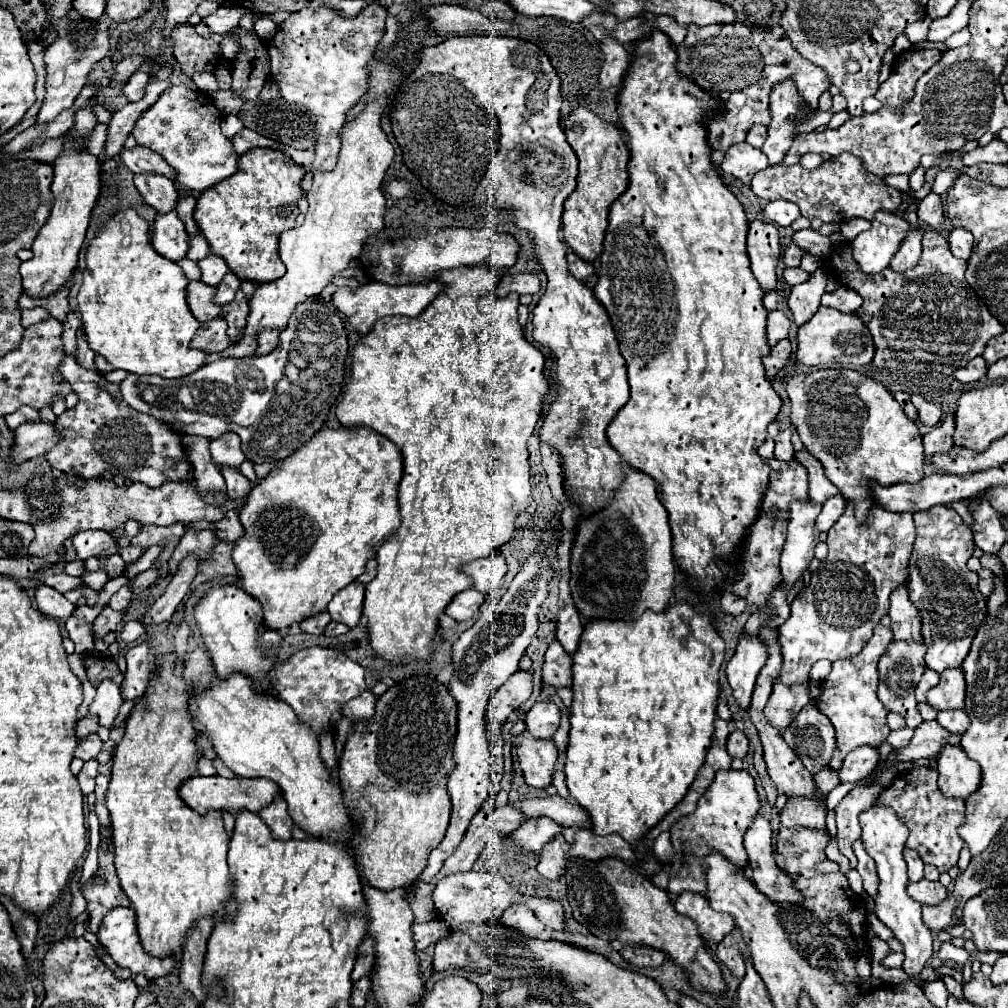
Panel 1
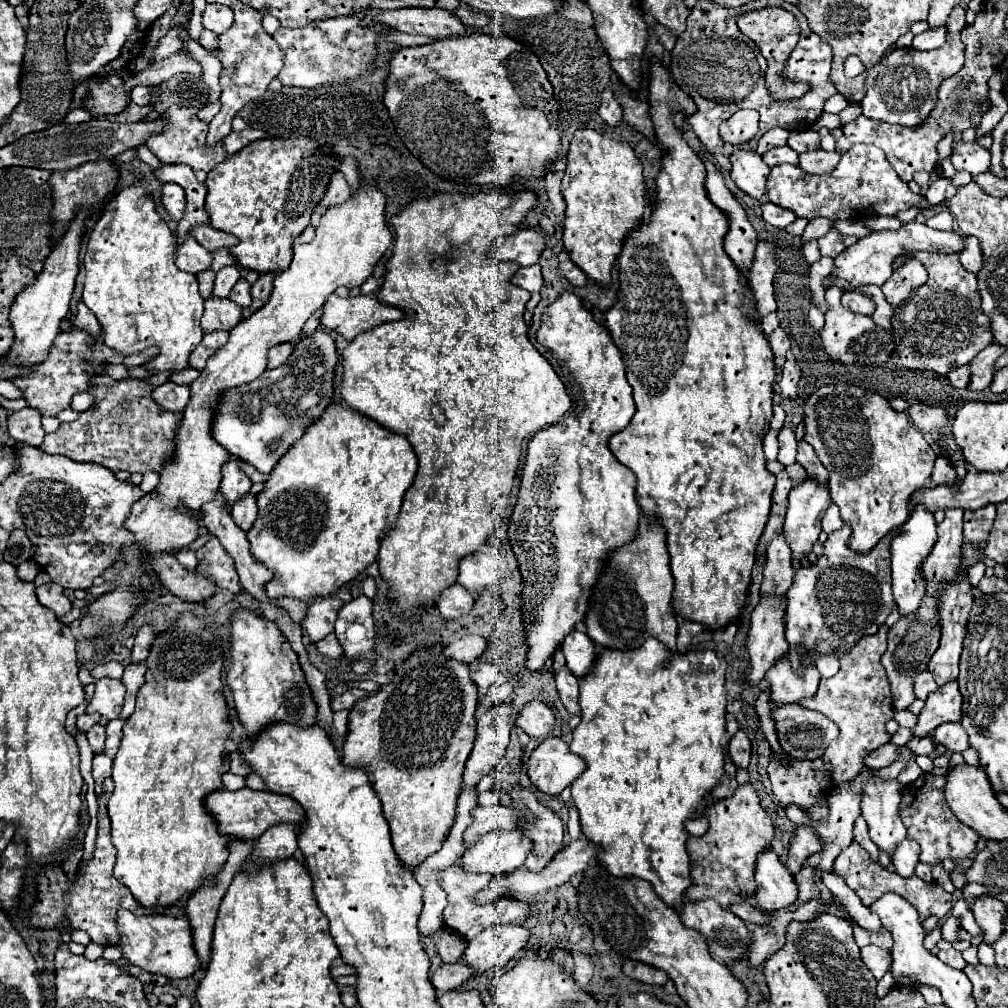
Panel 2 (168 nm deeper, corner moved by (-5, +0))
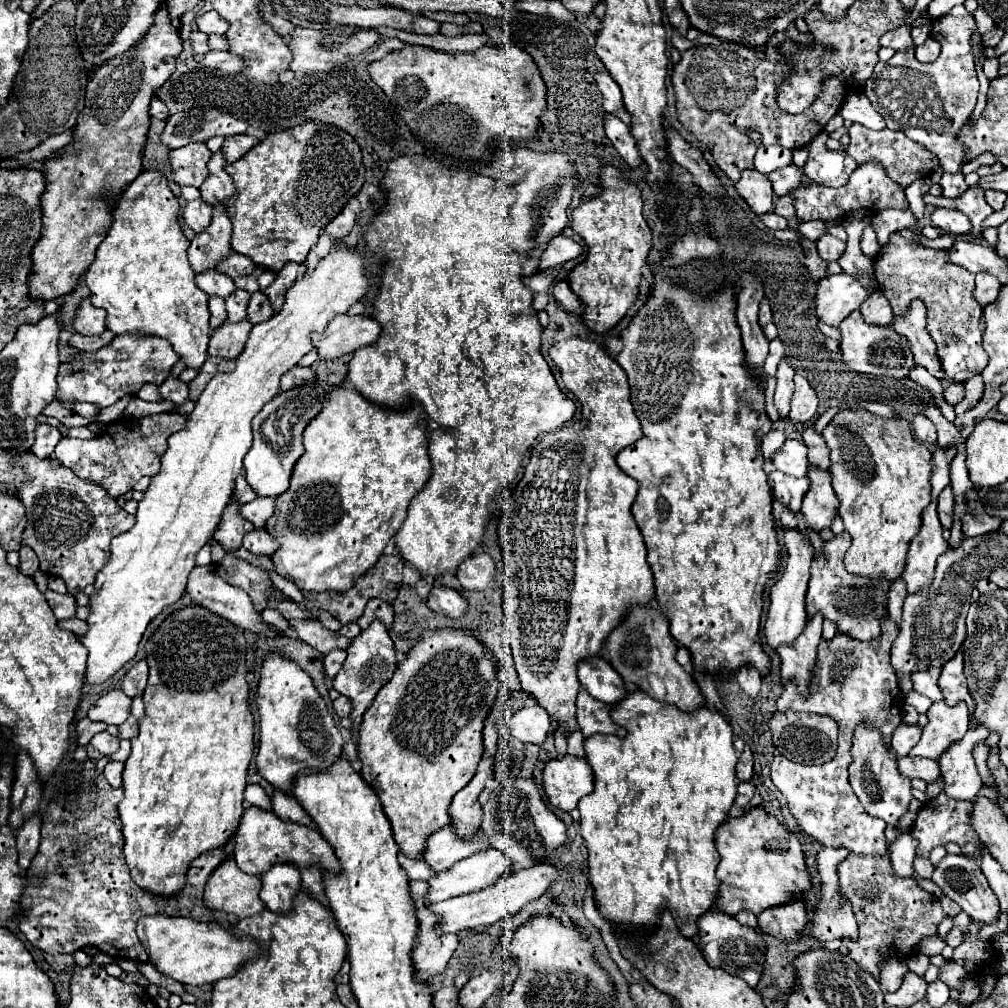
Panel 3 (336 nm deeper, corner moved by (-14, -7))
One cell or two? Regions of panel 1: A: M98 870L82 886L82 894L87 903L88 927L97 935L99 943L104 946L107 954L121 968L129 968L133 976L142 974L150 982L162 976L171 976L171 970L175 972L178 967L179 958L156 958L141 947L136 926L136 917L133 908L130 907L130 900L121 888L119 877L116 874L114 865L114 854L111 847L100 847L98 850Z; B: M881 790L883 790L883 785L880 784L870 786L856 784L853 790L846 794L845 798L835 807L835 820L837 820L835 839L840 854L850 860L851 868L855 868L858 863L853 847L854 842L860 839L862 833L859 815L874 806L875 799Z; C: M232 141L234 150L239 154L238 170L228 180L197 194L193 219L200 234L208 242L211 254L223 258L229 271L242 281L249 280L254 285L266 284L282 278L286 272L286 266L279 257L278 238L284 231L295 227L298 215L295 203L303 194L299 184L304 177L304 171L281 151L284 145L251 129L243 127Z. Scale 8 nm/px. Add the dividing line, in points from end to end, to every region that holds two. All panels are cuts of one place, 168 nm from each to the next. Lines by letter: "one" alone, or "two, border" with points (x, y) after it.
A: two, border (129, 907), (122, 905), (113, 907), (102, 918), (97, 934)
B: one
C: two, border (280, 151), (270, 147), (256, 147), (239, 156)

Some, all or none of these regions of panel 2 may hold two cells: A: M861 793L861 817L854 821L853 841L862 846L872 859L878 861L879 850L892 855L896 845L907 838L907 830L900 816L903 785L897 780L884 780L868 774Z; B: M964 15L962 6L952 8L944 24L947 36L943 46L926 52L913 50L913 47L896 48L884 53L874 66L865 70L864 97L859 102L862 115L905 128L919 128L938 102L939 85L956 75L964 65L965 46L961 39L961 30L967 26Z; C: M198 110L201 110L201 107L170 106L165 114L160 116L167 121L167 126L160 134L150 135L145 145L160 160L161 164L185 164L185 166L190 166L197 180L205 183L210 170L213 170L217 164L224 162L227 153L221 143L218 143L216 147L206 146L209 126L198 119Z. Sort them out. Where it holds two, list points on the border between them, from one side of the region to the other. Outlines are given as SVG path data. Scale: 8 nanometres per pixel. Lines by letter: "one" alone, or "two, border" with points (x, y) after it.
A: two, border (861, 817), (865, 820), (869, 837), (879, 849)
B: one
C: one

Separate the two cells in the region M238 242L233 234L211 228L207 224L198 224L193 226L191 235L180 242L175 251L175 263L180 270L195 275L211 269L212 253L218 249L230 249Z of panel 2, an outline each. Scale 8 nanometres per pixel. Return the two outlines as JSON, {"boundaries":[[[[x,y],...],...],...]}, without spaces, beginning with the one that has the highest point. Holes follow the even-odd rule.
{"boundaries":[[[[207,224],[193,226],[191,236],[195,238],[198,245],[203,246],[203,249],[210,251],[210,253],[215,253],[218,249],[230,249],[239,242],[233,234],[211,228]]],[[[190,235],[180,242],[175,251],[175,263],[180,270],[195,275],[210,270],[213,257],[210,251],[203,249],[203,246],[198,245],[195,238]]]]}

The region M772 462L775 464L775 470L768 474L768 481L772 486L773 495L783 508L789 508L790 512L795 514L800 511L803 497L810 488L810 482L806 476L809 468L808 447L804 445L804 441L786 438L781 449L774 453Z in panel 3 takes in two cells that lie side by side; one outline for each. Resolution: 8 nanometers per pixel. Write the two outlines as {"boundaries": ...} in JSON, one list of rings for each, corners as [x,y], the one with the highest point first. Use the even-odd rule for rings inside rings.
{"boundaries":[[[[787,439],[779,451],[774,453],[772,462],[776,470],[792,477],[806,477],[808,471],[808,447],[804,441]]],[[[775,469],[768,474],[768,481],[772,486],[775,499],[781,503],[783,508],[789,508],[792,514],[800,511],[803,497],[810,488],[807,476],[792,477]]]]}

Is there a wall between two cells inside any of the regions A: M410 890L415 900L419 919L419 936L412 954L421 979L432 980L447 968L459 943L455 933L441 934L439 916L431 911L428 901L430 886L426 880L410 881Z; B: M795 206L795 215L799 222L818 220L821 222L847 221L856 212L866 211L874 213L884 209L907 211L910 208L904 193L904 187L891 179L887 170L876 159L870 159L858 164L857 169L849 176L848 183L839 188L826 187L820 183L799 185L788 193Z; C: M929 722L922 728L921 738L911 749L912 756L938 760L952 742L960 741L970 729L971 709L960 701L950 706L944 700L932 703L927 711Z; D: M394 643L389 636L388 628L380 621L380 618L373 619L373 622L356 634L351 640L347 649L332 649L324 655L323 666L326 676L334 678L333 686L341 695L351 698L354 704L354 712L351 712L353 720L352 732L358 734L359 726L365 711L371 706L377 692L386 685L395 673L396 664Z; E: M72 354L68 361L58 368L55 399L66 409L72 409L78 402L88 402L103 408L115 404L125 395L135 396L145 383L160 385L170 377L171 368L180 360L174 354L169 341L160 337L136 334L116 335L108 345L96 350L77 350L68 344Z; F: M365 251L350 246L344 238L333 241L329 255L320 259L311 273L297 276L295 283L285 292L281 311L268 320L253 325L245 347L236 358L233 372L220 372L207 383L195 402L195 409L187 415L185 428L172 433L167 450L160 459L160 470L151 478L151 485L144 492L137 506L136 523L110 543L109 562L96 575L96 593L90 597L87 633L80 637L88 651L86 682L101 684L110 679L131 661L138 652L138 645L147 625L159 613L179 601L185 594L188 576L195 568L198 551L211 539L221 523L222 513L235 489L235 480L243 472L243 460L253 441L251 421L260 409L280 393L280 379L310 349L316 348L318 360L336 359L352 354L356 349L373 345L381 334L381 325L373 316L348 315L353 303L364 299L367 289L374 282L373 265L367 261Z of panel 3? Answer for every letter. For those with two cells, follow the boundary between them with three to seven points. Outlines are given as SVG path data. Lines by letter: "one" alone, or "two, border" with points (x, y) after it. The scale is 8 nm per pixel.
A: one
B: one
C: one
D: two, border (346, 650), (342, 666), (335, 677)
E: one
F: two, border (346, 314), (336, 314), (324, 329), (315, 331), (310, 336), (313, 347)

